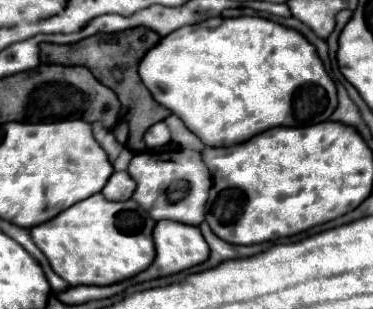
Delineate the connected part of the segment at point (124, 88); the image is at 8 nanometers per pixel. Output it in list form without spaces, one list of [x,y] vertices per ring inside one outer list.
[[[144,26],[140,28],[132,28],[132,30],[124,30],[124,32],[116,32],[116,34],[94,34],[90,38],[84,38],[76,44],[42,44],[40,46],[40,62],[42,64],[64,64],[64,66],[86,66],[100,82],[104,82],[104,86],[108,86],[110,90],[114,90],[122,102],[122,120],[126,120],[130,124],[130,150],[134,154],[144,150],[144,132],[168,118],[172,112],[168,108],[164,108],[162,104],[158,104],[152,94],[146,94],[146,86],[142,84],[140,76],[138,76],[138,64],[144,58],[144,54],[156,46],[160,40],[160,36]]]

